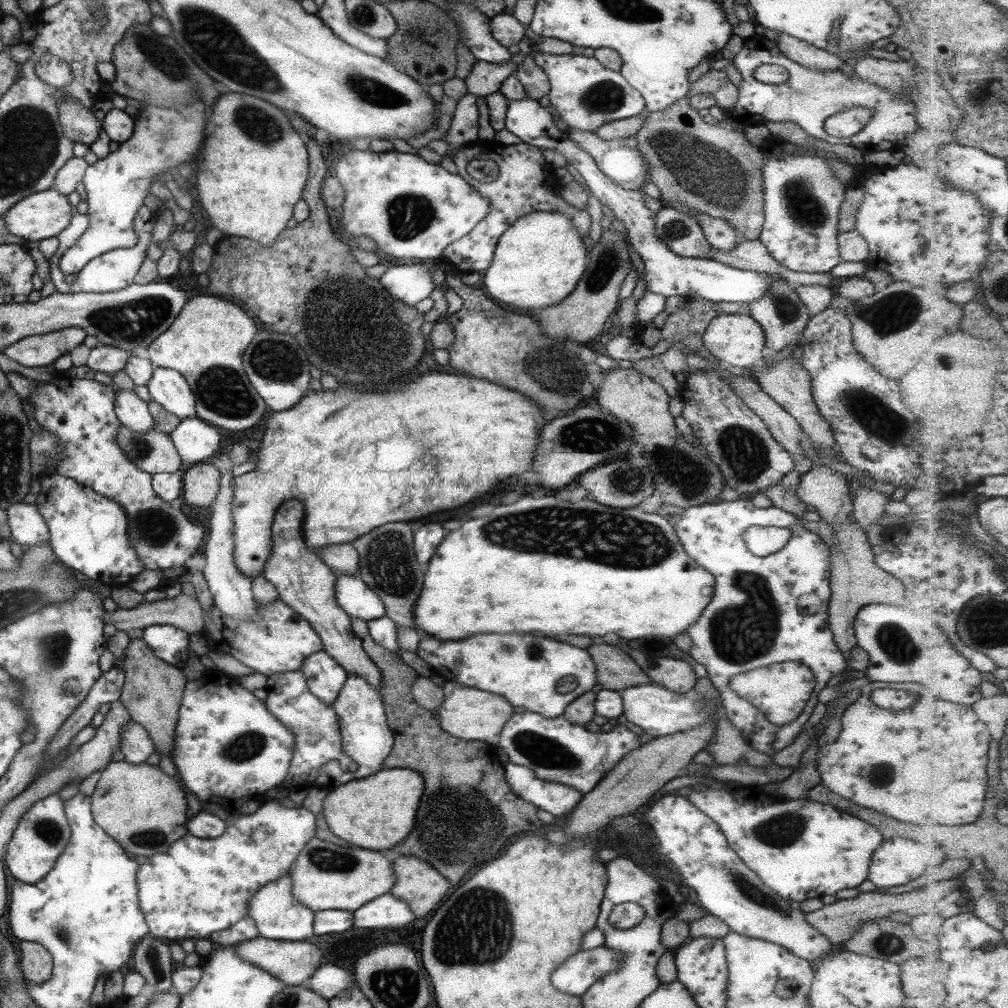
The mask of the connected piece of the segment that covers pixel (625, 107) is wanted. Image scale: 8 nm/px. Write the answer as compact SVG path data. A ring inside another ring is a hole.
M536 52L532 59L547 75L549 110L556 118L561 118L567 128L594 133L601 123L637 116L645 108L643 97L627 84L619 71L601 66L593 57Z

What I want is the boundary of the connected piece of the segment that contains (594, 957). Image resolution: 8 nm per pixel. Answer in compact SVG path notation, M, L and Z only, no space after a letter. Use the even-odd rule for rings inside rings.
M603 945L579 951L565 959L551 974L551 986L559 992L581 997L599 977L615 971L619 967L619 961L620 957Z

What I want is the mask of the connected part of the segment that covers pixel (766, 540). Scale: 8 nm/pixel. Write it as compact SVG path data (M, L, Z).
M752 526L739 537L751 554L767 556L780 551L789 540L790 534L789 528Z

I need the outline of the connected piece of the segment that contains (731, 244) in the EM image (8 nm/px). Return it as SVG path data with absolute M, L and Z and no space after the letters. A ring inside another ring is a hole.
M693 212L692 218L698 222L709 246L713 246L715 250L723 250L723 252L729 252L735 248L739 234L724 220L711 218L703 212Z

